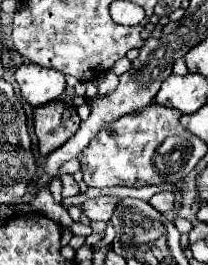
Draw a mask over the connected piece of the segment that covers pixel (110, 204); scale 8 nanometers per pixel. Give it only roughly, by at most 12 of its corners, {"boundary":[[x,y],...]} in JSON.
{"boundary":[[117,197],[89,199],[81,209],[89,221],[109,221]]}

